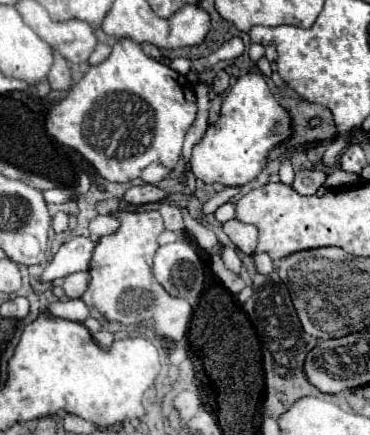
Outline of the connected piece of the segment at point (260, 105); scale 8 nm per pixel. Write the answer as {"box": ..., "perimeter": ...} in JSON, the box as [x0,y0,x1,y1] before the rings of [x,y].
{"box":[189,73,289,185],"perimeter":[[[247,73],[239,77],[225,95],[223,117],[219,117],[215,125],[207,127],[203,139],[193,147],[189,165],[193,175],[207,185],[245,185],[267,165],[267,153],[271,147],[285,141],[289,135],[289,115],[271,95],[265,77],[261,73]]]}

